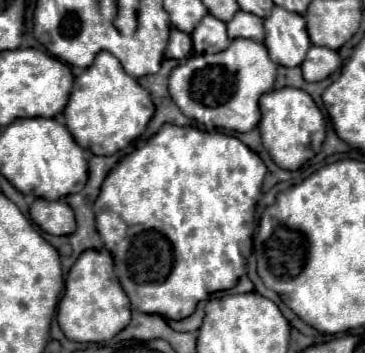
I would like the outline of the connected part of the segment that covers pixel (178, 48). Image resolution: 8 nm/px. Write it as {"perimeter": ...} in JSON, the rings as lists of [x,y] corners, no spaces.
{"perimeter":[[[173,27],[171,35],[169,35],[169,45],[167,45],[165,57],[167,59],[185,59],[191,53],[191,49],[193,49],[191,35]]]}

